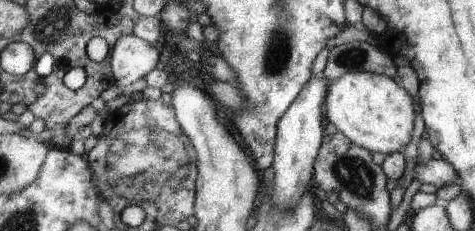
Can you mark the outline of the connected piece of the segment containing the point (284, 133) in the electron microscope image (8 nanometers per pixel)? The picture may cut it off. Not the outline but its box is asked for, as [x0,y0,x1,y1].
[270,73,330,210]

